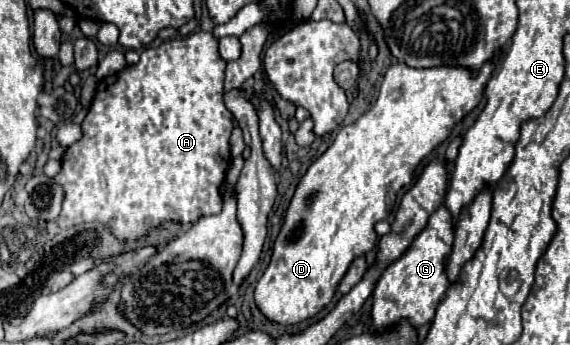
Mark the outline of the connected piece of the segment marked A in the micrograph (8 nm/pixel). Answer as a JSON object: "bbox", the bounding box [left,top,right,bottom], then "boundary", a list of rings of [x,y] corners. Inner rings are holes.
{"bbox":[54,32,234,240],"boundary":[[[194,32],[186,38],[174,38],[162,42],[158,48],[146,48],[142,52],[142,58],[138,64],[124,68],[112,78],[104,78],[98,82],[96,96],[92,100],[92,106],[82,122],[82,138],[74,142],[72,146],[66,148],[62,160],[60,160],[60,172],[54,176],[54,182],[58,182],[64,188],[64,202],[62,202],[62,212],[56,220],[60,228],[70,228],[82,222],[106,222],[114,236],[122,240],[136,240],[142,234],[146,234],[150,228],[158,226],[164,220],[172,222],[196,222],[200,216],[206,214],[218,214],[222,210],[222,196],[220,196],[220,184],[224,180],[226,168],[230,164],[230,134],[234,128],[234,116],[226,110],[224,100],[222,100],[222,80],[224,80],[224,68],[226,62],[218,56],[218,40],[208,34],[208,32]]]}

